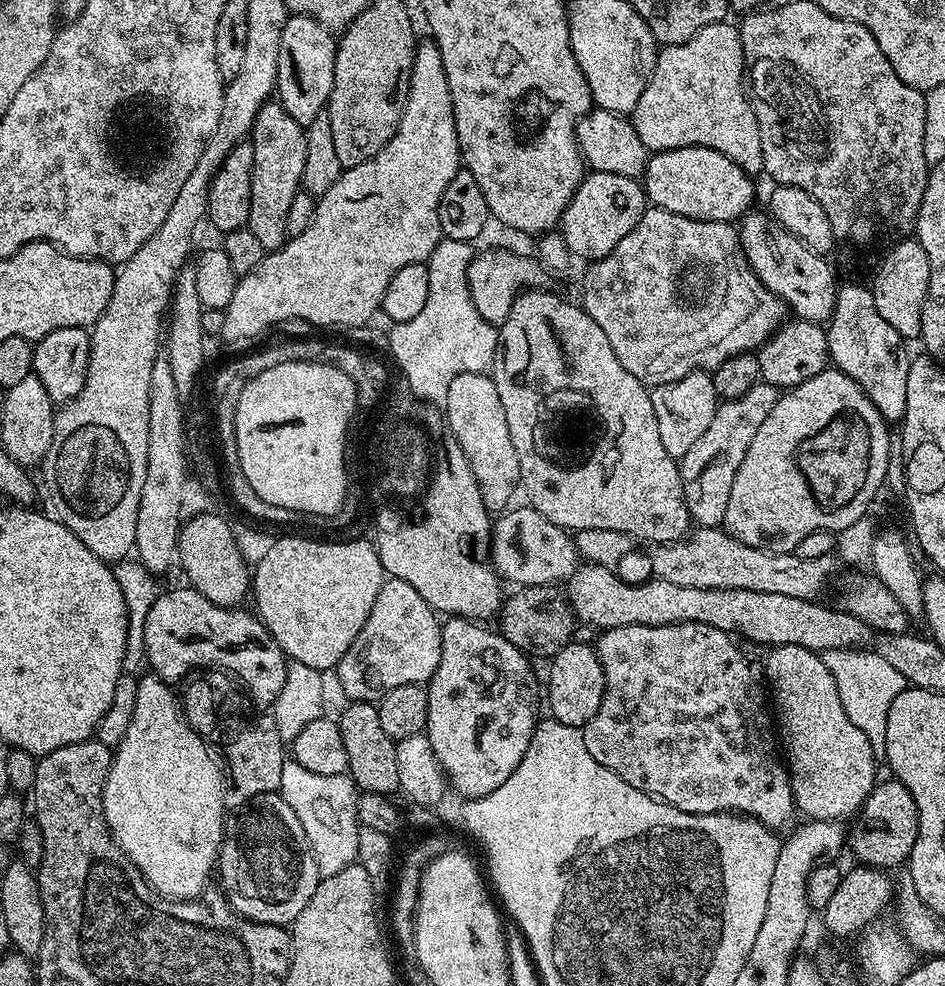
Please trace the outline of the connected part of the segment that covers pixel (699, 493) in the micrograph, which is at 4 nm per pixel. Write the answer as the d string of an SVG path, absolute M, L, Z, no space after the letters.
M757 382L754 386L750 386L750 390L746 390L746 394L742 394L742 398L734 398L717 403L714 418L710 418L710 426L706 426L706 434L702 434L702 438L698 438L698 442L694 442L694 446L690 446L690 450L686 450L686 454L679 457L680 477L682 478L682 490L684 491L684 501L686 502L686 510L688 511L691 523L702 528L719 528L726 518L726 505L730 502L730 489L734 487L734 474L738 474L738 466L742 466L742 458L746 458L746 450L750 450L750 442L754 442L754 434L758 434L758 426L762 426L762 422L766 422L766 414L770 414L770 410L776 405L778 399L778 389L763 382Z

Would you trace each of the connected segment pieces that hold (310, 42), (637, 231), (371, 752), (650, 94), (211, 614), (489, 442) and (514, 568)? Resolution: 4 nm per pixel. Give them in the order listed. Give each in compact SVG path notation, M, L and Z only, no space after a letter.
M289 15L287 22L282 26L282 42L278 42L275 95L280 105L286 110L286 114L290 114L294 122L306 126L314 122L314 118L318 118L320 112L327 109L330 90L334 86L334 58L337 43L337 37L329 29L323 28L318 21L309 16Z
M645 207L638 226L634 226L634 230L630 230L630 234L626 234L626 238L622 238L622 242L618 242L618 246L614 246L614 250L610 250L608 256L589 263L587 268L588 273L584 276L582 307L590 314L590 318L594 318L594 322L598 322L598 326L602 326L610 347L614 349L614 354L618 354L618 362L622 362L622 366L626 366L626 370L630 370L630 374L634 374L634 378L641 380L645 386L678 382L691 372L717 368L731 356L755 353L757 349L767 344L772 333L786 320L786 305L783 299L775 296L752 272L752 267L748 265L748 259L745 258L740 247L737 229L723 220L691 220L682 218L682 214L670 214L670 210Z
M352 702L347 705L341 716L338 716L342 742L346 746L348 759L347 775L361 793L373 792L376 796L388 796L400 792L398 782L398 754L396 741L382 730L382 722L378 718L378 707L372 702Z
M728 23L711 24L698 30L694 38L681 44L669 44L657 51L652 76L646 82L646 90L642 90L642 98L638 98L638 106L630 114L634 130L638 130L638 138L642 138L649 153L702 146L727 156L733 155L732 123L735 120L751 121L754 108L746 95L746 65L740 29L735 23Z
M191 586L184 588L172 588L169 592L161 591L156 601L150 606L150 610L144 615L144 647L142 655L148 659L151 671L165 684L175 685L175 680L183 678L187 672L195 668L221 668L232 676L237 676L245 684L247 695L253 704L261 710L271 709L276 703L278 694L282 692L282 686L286 682L289 661L283 650L274 642L274 638L266 630L266 626L260 617L251 611L243 612L243 607L223 608L202 593L197 592Z
M483 372L458 374L458 378L450 382L442 412L458 440L458 446L462 446L462 454L466 454L470 462L470 470L474 470L482 502L489 513L503 513L513 503L512 495L518 492L520 467L514 442L510 442L506 413L502 411L502 398L498 398L498 386L494 386L491 375Z
M531 506L523 507L505 511L492 525L490 563L496 575L507 583L509 580L512 586L556 586L567 582L578 567L578 553L573 537L565 529L554 526L554 522L538 514L538 510Z

